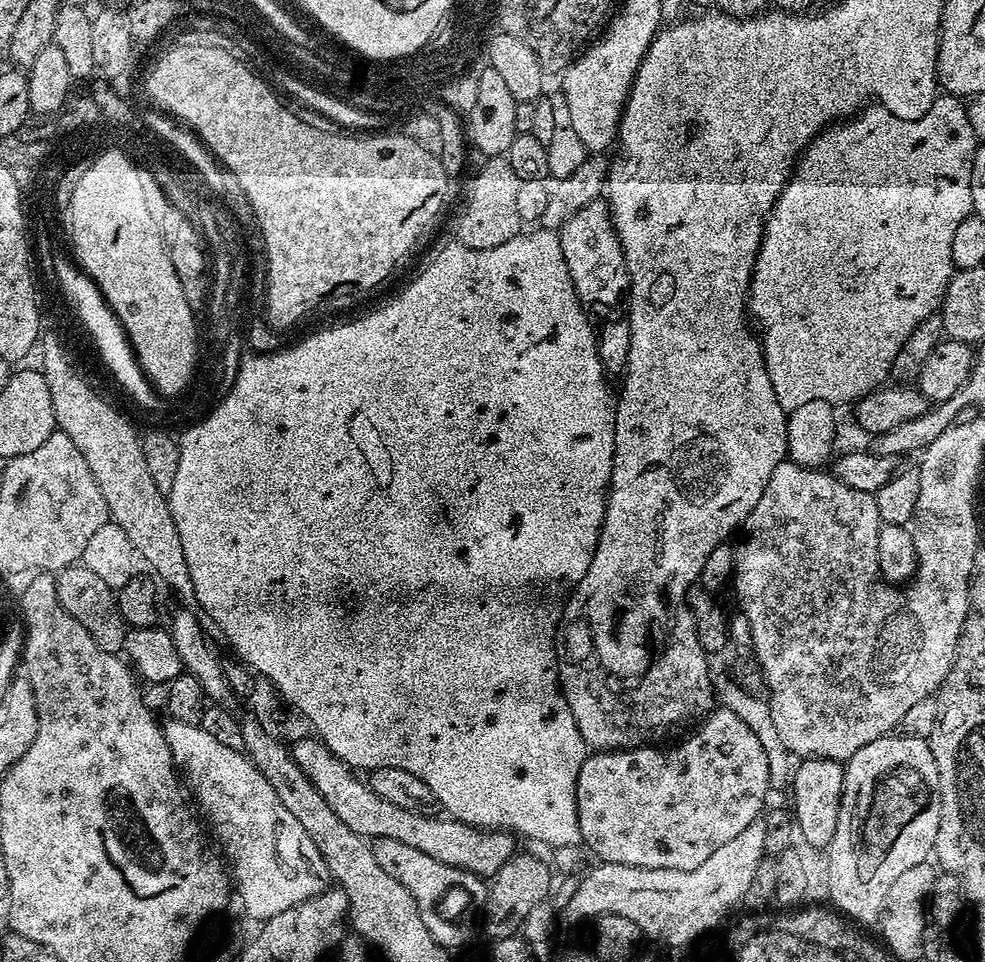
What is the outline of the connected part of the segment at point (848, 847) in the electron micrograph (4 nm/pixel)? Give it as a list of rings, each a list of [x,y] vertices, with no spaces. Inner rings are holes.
[[[889,734],[879,736],[874,742],[862,746],[858,754],[854,754],[844,764],[844,789],[842,790],[842,802],[838,810],[838,826],[834,830],[834,838],[829,842],[826,849],[828,855],[828,892],[832,895],[832,900],[837,909],[849,921],[857,922],[861,920],[864,924],[875,925],[880,918],[882,902],[886,902],[886,894],[890,890],[890,885],[895,882],[905,870],[910,870],[913,866],[925,863],[933,855],[936,839],[938,838],[938,822],[940,821],[940,775],[938,774],[938,762],[934,762],[932,745],[925,737],[909,736],[907,734]]]

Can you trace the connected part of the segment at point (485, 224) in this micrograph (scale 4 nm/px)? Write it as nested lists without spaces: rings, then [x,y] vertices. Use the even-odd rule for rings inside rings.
[[[507,155],[489,156],[479,173],[471,177],[468,197],[460,212],[460,225],[456,228],[455,239],[474,250],[490,250],[510,242],[510,238],[520,235],[522,222],[518,218],[517,195],[520,185],[518,174],[510,167]]]

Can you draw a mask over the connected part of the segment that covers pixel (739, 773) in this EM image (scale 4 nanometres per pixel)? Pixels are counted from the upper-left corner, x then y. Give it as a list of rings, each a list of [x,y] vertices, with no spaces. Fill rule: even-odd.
[[[721,706],[717,707],[700,726],[701,728],[689,740],[682,741],[677,748],[641,746],[638,748],[622,748],[611,752],[593,751],[591,754],[585,755],[582,768],[578,770],[576,809],[578,810],[580,839],[585,845],[588,843],[588,848],[597,856],[595,858],[597,861],[605,864],[638,866],[639,868],[694,870],[694,866],[702,866],[702,862],[706,862],[706,858],[710,858],[710,854],[714,854],[714,850],[726,846],[726,842],[731,842],[738,834],[742,834],[742,830],[746,830],[746,826],[750,826],[750,822],[761,819],[766,808],[764,799],[770,792],[768,781],[770,769],[767,766],[766,751],[762,748],[762,743],[759,742],[757,735],[736,714]]]

